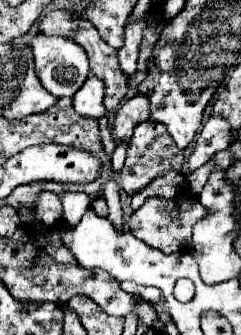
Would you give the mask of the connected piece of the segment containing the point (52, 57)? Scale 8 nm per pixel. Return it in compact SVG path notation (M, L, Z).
M36 33L30 41L30 49L34 55L36 75L42 81L42 85L56 97L72 97L86 81L90 67L88 67L88 55L82 45L76 41L62 37L62 35L44 35Z

